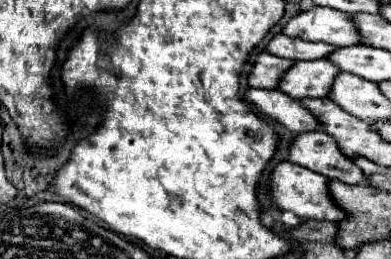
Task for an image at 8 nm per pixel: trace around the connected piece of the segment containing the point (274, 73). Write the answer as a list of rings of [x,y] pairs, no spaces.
[[[262,51],[262,53],[258,53],[258,57],[256,57],[254,65],[252,65],[252,71],[246,77],[248,87],[276,89],[278,79],[290,67],[292,67],[292,61],[286,61],[282,57],[276,57],[276,55],[270,55],[270,53]]]

